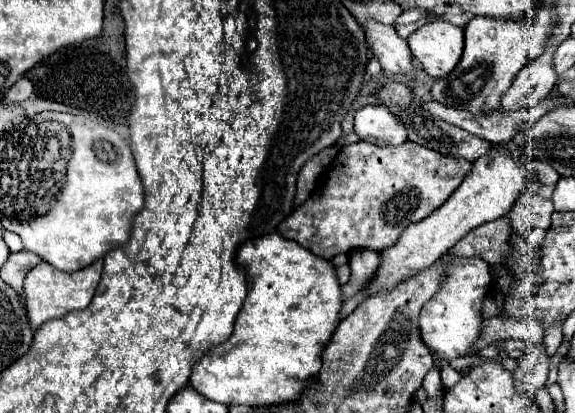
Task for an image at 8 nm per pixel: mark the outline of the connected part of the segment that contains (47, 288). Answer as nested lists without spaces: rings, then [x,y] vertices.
[[[97,260],[83,270],[77,270],[77,274],[59,272],[57,268],[53,268],[47,262],[41,262],[33,270],[29,270],[29,274],[25,276],[25,294],[23,296],[25,296],[25,308],[27,308],[31,328],[37,330],[47,320],[63,318],[65,314],[69,314],[73,310],[87,308],[95,294],[97,284],[99,284],[101,270],[103,270],[103,260]]]

